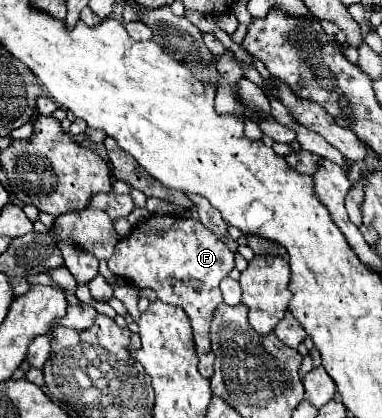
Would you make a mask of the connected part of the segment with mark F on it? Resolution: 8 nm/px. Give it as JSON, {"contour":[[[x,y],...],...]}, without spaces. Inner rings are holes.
{"contour":[[[152,216],[132,230],[128,238],[116,244],[114,254],[108,260],[112,274],[130,280],[132,286],[152,288],[158,300],[182,306],[188,314],[194,330],[194,344],[198,350],[198,370],[210,378],[214,374],[214,354],[210,348],[210,322],[218,304],[222,304],[220,280],[234,268],[234,254],[198,220],[174,218],[174,216]]]}

